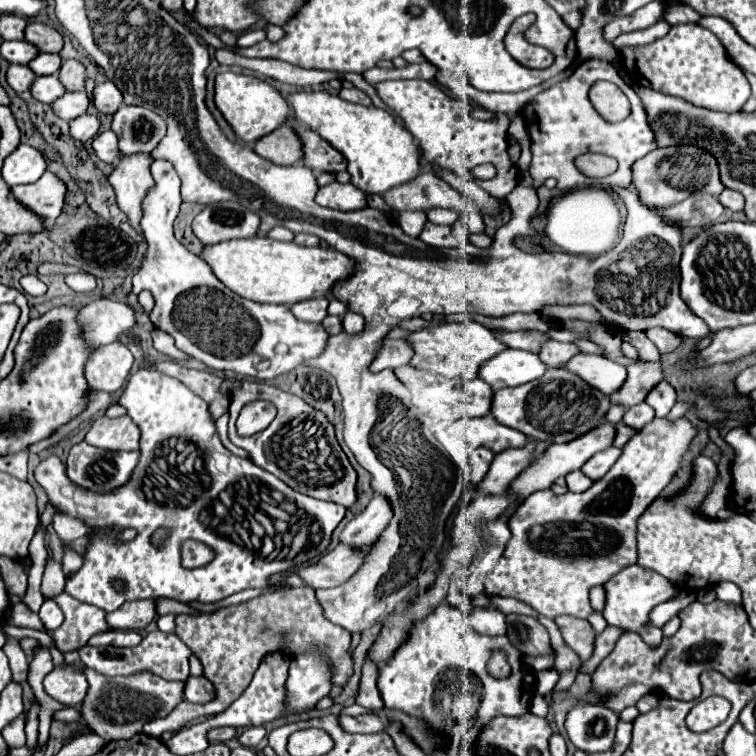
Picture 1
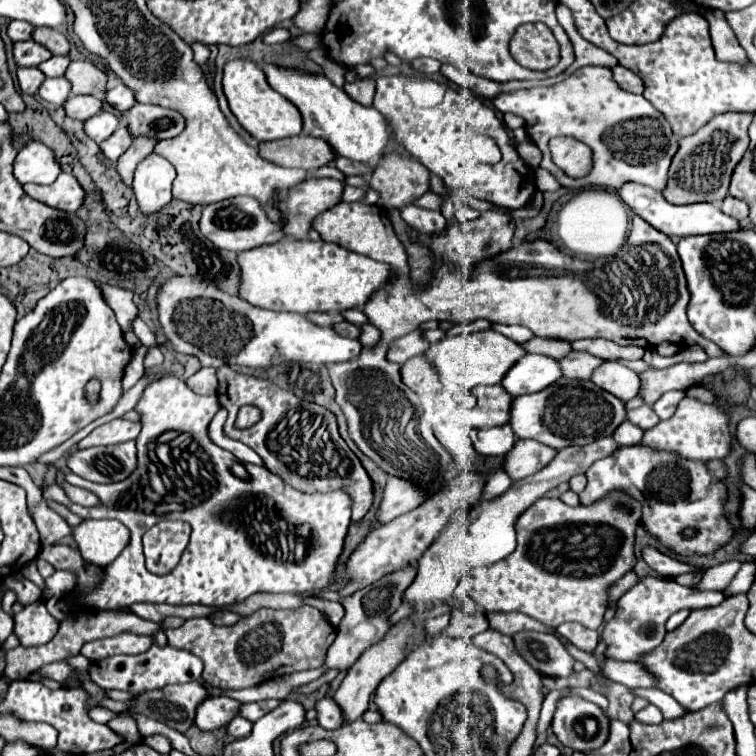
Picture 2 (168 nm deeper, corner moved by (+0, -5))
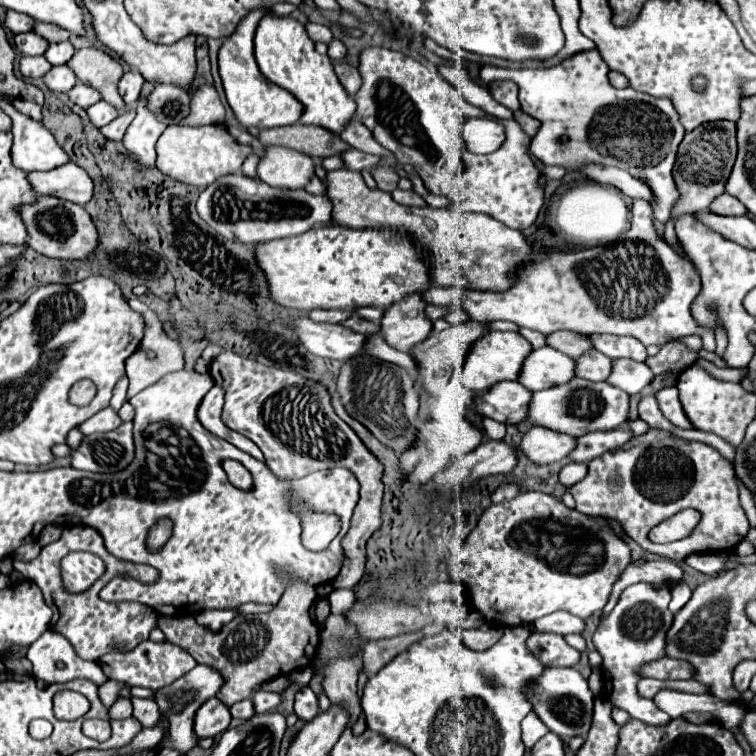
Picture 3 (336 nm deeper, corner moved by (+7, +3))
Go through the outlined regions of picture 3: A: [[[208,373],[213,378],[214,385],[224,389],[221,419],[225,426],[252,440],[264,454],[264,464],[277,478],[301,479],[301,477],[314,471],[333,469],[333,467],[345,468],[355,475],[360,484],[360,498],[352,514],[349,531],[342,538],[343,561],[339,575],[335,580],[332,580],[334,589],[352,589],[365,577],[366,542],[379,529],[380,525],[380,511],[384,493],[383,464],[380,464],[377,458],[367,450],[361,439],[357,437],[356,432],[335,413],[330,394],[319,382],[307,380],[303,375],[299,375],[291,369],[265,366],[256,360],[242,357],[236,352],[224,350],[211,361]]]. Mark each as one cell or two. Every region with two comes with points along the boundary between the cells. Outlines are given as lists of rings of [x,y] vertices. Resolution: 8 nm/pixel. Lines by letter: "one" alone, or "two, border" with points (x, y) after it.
A: one

